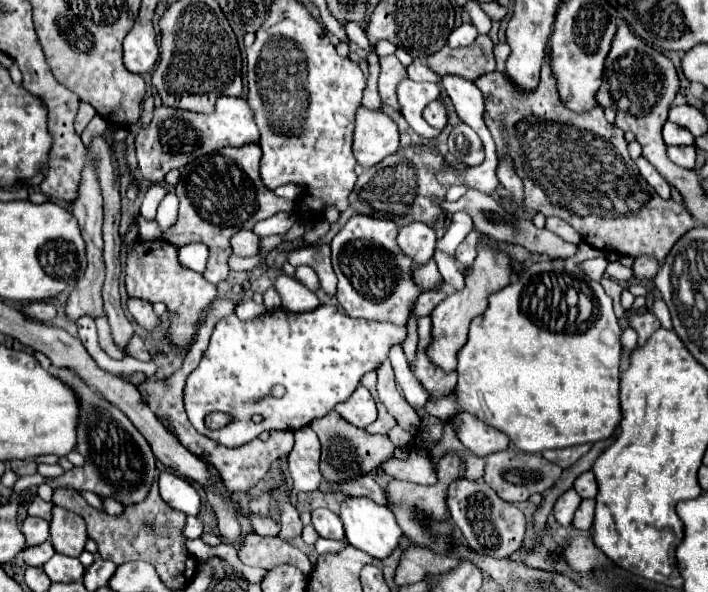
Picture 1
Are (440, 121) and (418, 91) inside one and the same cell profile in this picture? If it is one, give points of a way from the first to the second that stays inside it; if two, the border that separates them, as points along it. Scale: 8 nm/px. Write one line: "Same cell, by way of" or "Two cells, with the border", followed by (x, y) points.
Two cells, with the border (437, 100), (430, 102), (424, 108), (422, 116), (423, 119), (433, 129), (441, 130)

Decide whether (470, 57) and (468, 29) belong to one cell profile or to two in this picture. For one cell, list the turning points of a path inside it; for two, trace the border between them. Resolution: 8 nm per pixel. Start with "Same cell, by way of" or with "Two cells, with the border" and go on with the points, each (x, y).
Two cells, with the border (446, 45), (448, 45), (451, 49), (458, 49), (461, 47), (471, 46), (476, 41), (476, 38), (479, 35)

